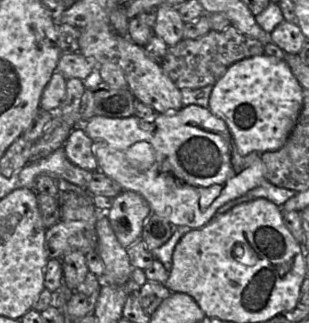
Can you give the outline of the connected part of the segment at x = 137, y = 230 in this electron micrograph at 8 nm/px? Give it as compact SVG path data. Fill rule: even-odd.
M123 190L113 199L106 215L120 244L128 248L141 238L151 213L149 203L143 196L135 191Z

